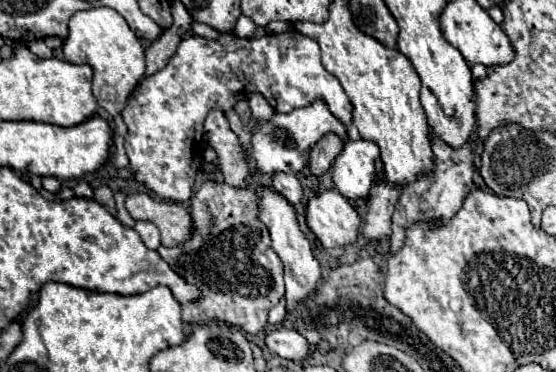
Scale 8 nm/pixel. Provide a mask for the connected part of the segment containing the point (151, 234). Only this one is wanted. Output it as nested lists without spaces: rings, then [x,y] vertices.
[[[137,221],[133,229],[141,235],[143,243],[145,243],[149,249],[157,249],[157,247],[161,245],[161,233],[159,233],[159,229],[157,229],[151,221]]]

